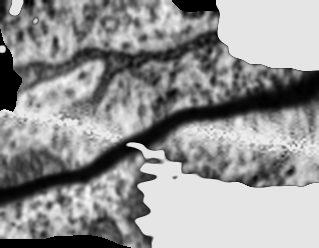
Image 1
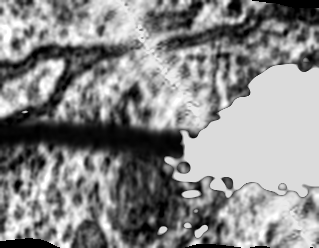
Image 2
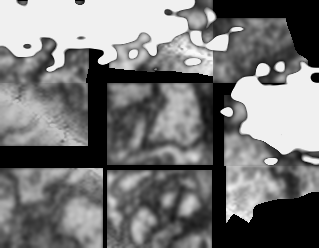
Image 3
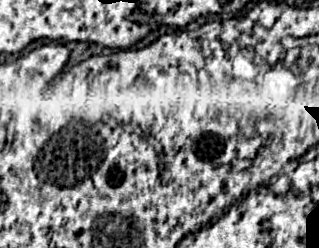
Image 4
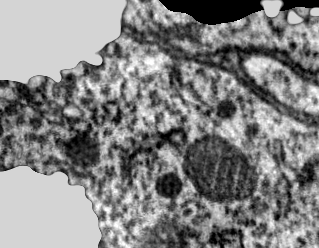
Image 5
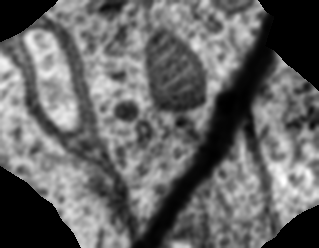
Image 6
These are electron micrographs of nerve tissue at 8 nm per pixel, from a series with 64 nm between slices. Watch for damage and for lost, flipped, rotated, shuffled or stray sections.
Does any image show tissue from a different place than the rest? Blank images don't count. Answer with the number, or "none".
3

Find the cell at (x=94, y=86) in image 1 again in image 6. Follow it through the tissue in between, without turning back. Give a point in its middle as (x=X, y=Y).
(x=54, y=92)

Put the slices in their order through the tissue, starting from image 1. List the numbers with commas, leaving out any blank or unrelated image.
1, 2, 4, 5, 6

